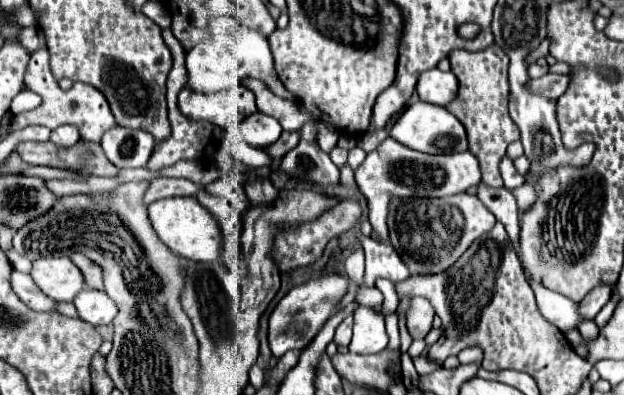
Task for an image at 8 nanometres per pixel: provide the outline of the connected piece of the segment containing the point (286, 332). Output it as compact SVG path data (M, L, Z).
M327 274L311 278L307 284L301 284L293 288L289 294L285 294L269 316L269 346L273 356L281 358L287 350L305 348L321 330L325 320L335 314L335 308L339 306L341 298L347 292L347 286L349 286L347 278L337 274Z

